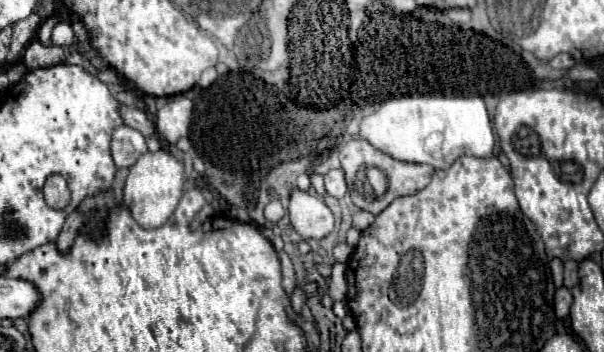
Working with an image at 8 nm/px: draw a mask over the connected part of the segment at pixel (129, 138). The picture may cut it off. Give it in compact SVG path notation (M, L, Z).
M118 127L118 131L114 131L112 135L112 157L116 167L132 167L140 155L144 155L148 151L146 147L146 139L140 131L132 129L132 127Z

